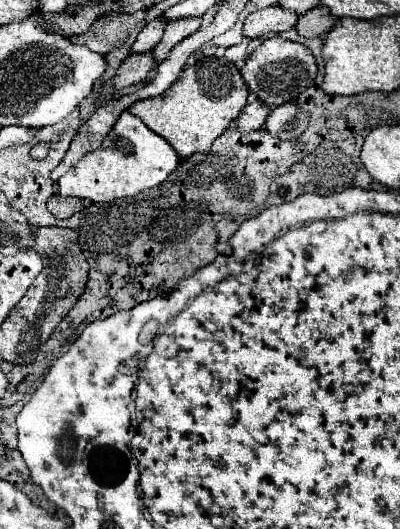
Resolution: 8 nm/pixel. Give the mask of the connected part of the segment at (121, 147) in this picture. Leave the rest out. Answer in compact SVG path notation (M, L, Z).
M122 112L108 136L98 150L84 156L72 170L68 170L60 180L60 196L76 196L92 202L108 202L122 196L136 196L138 192L158 186L168 178L168 174L178 166L178 154L172 146L148 130L148 126L134 114Z

